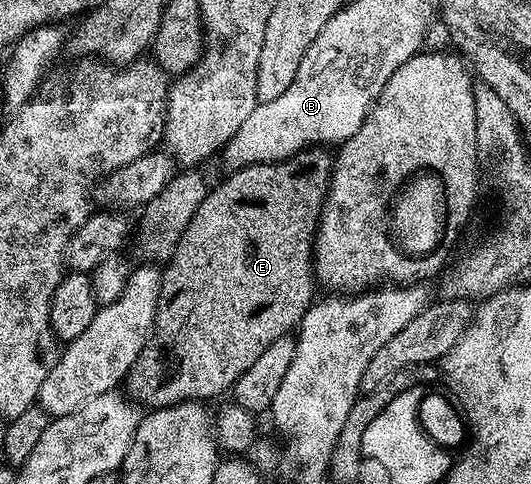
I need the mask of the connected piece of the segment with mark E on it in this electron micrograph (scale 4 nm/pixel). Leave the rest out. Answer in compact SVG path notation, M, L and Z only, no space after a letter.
M323 146L310 147L277 163L255 163L249 167L233 170L230 174L232 176L225 183L220 183L217 187L215 185L209 190L201 207L190 221L190 225L186 226L185 232L178 236L178 242L170 255L172 260L169 261L168 268L166 266L163 268L160 296L156 306L154 334L151 336L150 345L144 348L144 352L136 358L135 365L128 370L126 388L128 387L129 392L127 391L127 394L137 404L148 409L173 407L179 403L209 401L208 399L222 394L223 391L231 392L238 379L250 369L250 365L253 365L254 361L257 361L258 357L261 357L274 341L289 334L293 329L299 328L300 322L304 320L304 315L311 309L317 298L318 287L314 282L316 230L320 228L320 214L324 208L324 199L328 196L328 188L332 186L333 162L334 155L331 150L325 149Z

